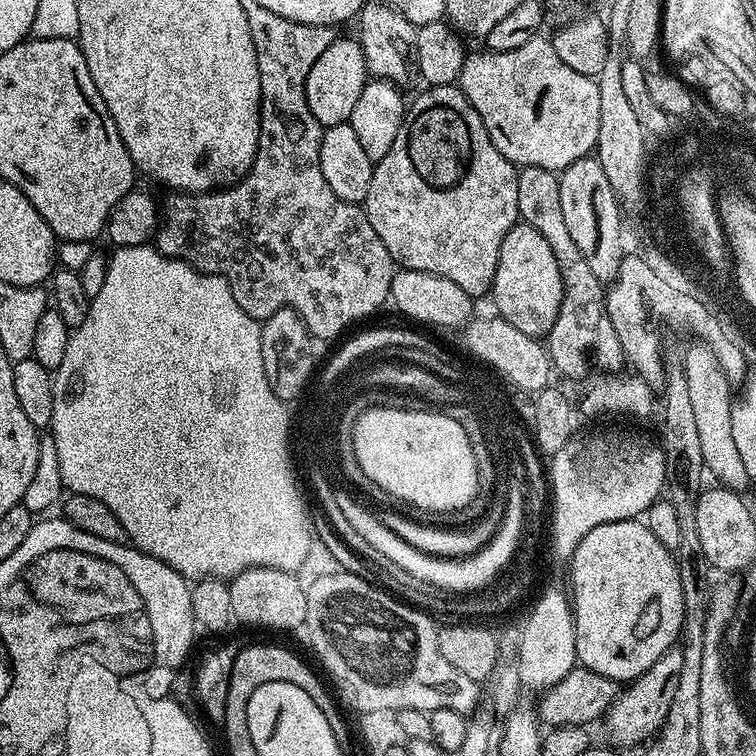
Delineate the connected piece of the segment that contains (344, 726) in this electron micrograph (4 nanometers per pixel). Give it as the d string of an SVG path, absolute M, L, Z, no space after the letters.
M252 644L249 648L244 648L236 652L233 670L230 671L230 684L226 695L226 708L224 720L244 720L246 706L250 702L250 694L258 690L258 686L266 686L266 682L290 682L294 686L302 686L306 694L310 694L310 699L326 714L326 722L330 722L330 730L334 730L336 741L341 746L347 745L348 724L344 721L344 716L336 712L332 705L332 696L324 689L324 684L308 669L308 664L300 656L295 656L288 648L283 648L280 644Z

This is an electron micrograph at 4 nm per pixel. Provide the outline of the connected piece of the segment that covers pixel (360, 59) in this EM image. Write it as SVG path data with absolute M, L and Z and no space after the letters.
M337 38L330 46L326 46L326 50L322 50L322 54L318 54L318 62L310 66L310 74L306 78L306 102L310 106L310 114L314 114L323 129L349 123L354 106L369 79L370 73L359 39Z

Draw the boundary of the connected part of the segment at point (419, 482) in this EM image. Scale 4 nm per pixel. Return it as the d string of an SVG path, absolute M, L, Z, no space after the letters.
M368 407L353 426L350 447L366 476L376 486L388 491L393 500L402 499L426 510L458 510L466 507L472 488L476 488L476 468L472 468L472 452L468 452L468 440L464 440L462 426L444 420L440 410Z

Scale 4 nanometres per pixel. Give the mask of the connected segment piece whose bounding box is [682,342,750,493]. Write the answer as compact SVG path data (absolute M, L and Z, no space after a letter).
M695 342L682 352L685 362L687 390L691 397L692 413L695 413L695 428L699 433L699 445L702 446L702 462L707 475L713 476L717 485L731 488L733 492L743 493L750 483L746 466L742 466L742 457L738 454L738 445L734 443L732 425L733 385L726 378L718 358L707 344Z

